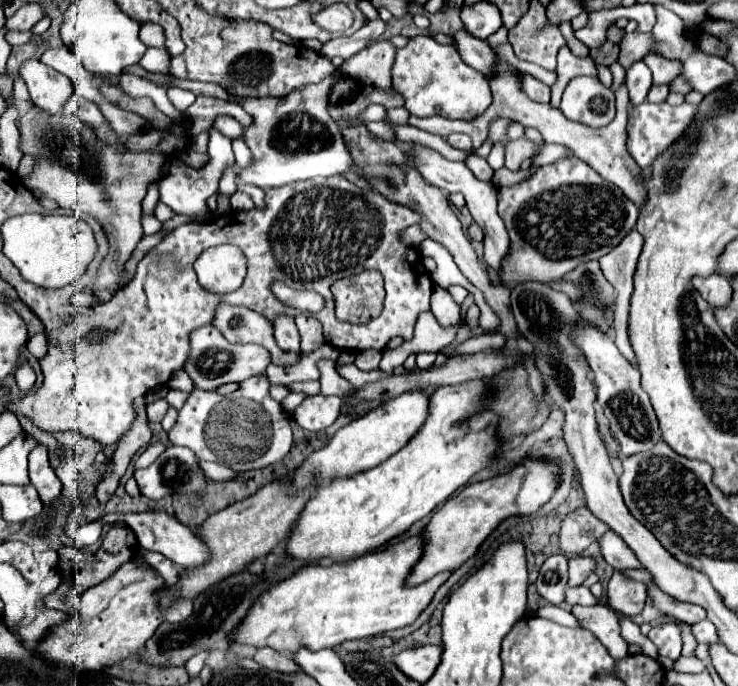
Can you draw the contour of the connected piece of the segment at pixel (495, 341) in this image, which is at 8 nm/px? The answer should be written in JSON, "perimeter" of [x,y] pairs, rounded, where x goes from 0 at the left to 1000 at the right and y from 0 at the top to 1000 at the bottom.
{"perimeter":[[[650,487],[621,501],[614,512],[614,517],[619,516],[644,516],[661,509],[678,509],[684,501],[682,488],[671,487]]]}

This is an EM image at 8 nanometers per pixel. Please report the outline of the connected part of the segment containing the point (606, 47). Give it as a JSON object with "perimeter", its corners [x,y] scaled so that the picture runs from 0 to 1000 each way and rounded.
{"perimeter":[[[820,60],[814,69],[809,71],[801,71],[801,86],[806,92],[817,92],[817,95],[831,95],[836,92],[836,83],[839,83],[839,66],[831,63],[831,60]]]}

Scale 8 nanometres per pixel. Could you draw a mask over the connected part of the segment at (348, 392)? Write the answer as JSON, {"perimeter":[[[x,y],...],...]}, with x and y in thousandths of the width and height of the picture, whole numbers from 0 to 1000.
{"perimeter":[[[432,526],[432,541],[435,541],[432,558],[438,576],[459,576],[467,582],[481,573],[481,564],[454,541],[451,526]]]}

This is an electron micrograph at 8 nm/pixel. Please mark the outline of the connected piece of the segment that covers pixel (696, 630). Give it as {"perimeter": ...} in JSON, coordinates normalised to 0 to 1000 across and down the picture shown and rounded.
{"perimeter":[[[958,902],[936,911],[936,917],[939,917],[939,926],[942,926],[942,931],[947,937],[972,937],[974,934],[972,926],[969,926],[969,911],[963,905],[958,905]]]}

